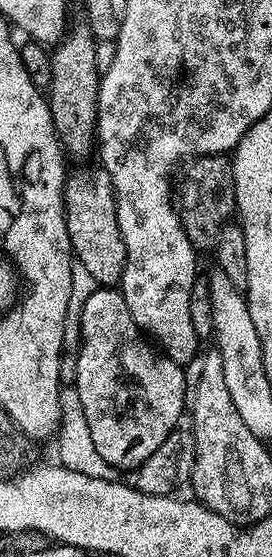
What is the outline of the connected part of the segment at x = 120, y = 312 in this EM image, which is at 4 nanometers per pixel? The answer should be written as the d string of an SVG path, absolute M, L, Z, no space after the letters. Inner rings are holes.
M96 288L93 296L89 296L89 300L85 300L85 308L81 312L79 333L81 335L79 359L77 360L77 376L73 385L75 391L81 396L81 408L85 408L85 420L89 420L89 436L93 436L93 444L97 448L101 460L105 460L105 464L114 466L119 472L134 471L142 466L145 460L149 460L149 456L153 456L153 452L157 452L157 448L161 448L161 440L165 440L165 436L169 436L169 432L180 425L179 417L182 414L184 417L185 403L189 398L189 382L183 379L184 367L180 363L169 360L166 354L160 352L148 341L139 325L133 320L133 316L129 316L129 308L125 304L122 293L115 288Z

